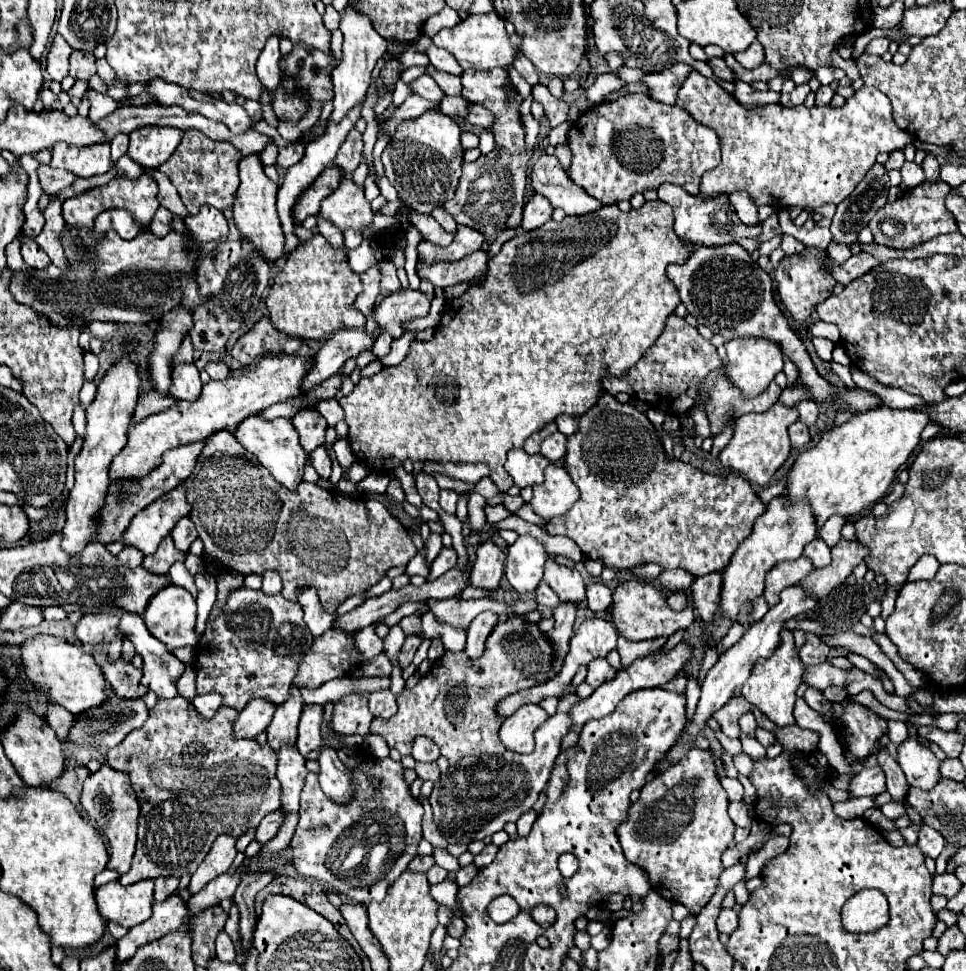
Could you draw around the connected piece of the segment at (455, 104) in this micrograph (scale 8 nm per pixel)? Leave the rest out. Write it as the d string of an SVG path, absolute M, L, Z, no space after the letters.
M444 97L442 101L440 101L440 111L442 113L446 113L446 115L450 115L454 121L458 121L458 123L464 123L464 113L468 111L468 101L464 101L464 97Z

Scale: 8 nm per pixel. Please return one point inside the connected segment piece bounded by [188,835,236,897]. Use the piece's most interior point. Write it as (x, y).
(223, 853)

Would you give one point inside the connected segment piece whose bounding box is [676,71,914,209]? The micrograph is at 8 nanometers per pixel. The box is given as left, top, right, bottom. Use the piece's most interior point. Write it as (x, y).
(799, 157)

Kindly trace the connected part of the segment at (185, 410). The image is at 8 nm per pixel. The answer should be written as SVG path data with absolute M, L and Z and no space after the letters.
M266 355L260 357L256 363L230 371L228 379L224 381L210 381L202 387L202 393L196 401L176 401L172 407L146 417L142 423L132 425L128 429L128 443L118 453L110 465L110 481L128 479L136 481L152 473L156 465L162 461L162 453L168 449L176 449L180 445L204 441L206 437L236 427L240 421L244 421L248 415L260 413L268 409L274 403L286 401L290 397L300 395L302 377L310 369L312 359L302 359L296 355Z

